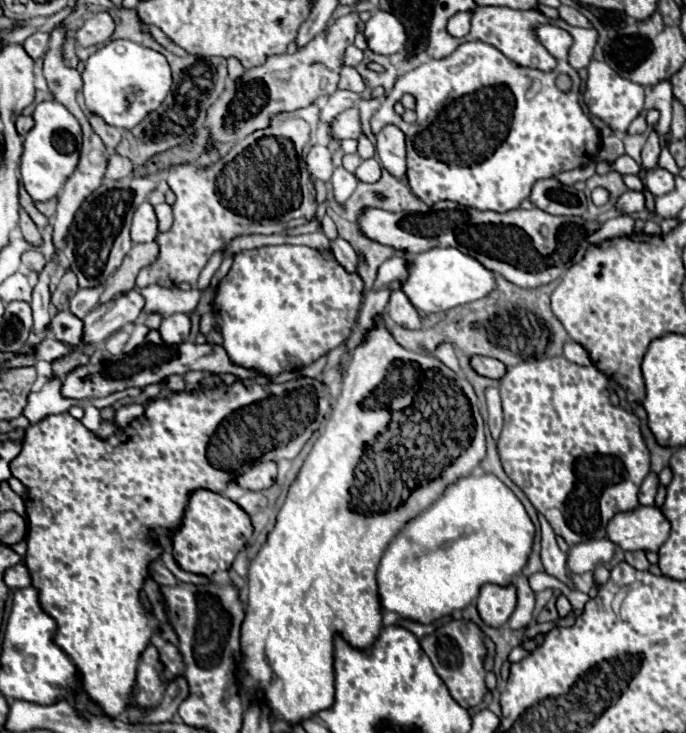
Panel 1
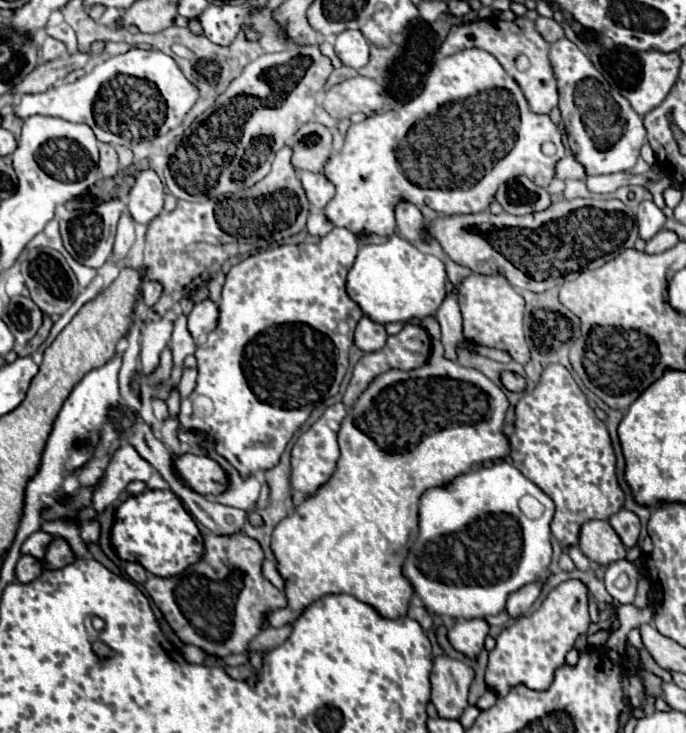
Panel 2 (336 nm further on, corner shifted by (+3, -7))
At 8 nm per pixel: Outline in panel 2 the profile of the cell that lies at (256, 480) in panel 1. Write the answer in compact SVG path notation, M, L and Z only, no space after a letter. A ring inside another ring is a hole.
M185 453L175 459L177 475L201 495L221 495L229 487L227 471L207 455Z

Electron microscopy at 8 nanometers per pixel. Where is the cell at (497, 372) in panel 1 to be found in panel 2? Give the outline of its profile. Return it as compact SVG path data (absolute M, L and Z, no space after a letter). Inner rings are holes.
M503 371L501 373L501 383L503 383L503 387L505 389L509 389L509 391L515 391L515 393L521 393L521 391L525 391L525 379L521 377L521 375L515 375L515 373L509 373L509 371Z

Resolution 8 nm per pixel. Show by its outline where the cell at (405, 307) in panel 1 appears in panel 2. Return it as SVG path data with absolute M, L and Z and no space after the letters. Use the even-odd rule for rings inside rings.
M363 317L355 329L355 345L363 351L379 351L387 341L385 327L381 323L373 323L373 319Z

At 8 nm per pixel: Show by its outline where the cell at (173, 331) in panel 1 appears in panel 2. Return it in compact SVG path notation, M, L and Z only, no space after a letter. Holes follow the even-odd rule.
M211 299L197 303L193 307L193 311L189 313L189 323L187 323L187 329L189 329L191 337L197 339L197 337L213 331L215 325L217 325L217 315L219 315L217 305Z

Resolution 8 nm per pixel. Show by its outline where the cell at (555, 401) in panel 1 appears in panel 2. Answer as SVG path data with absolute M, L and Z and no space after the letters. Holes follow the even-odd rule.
M549 365L533 391L525 393L515 405L515 433L509 439L513 465L535 485L539 485L555 503L555 517L551 523L553 537L567 549L579 545L579 533L583 523L591 519L609 519L623 503L625 493L615 473L615 451L611 445L609 431L603 421L597 419L595 411L587 405L585 393L579 389L571 373L561 365Z

